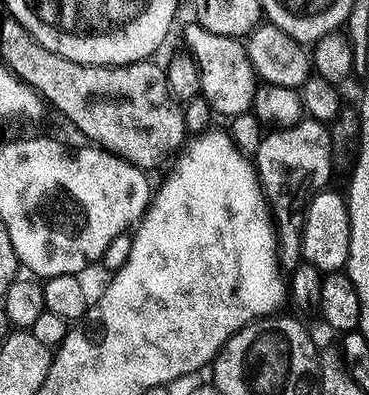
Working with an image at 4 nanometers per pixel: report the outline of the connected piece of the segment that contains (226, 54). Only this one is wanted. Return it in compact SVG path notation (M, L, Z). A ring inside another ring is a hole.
M190 23L186 28L186 45L194 52L201 95L215 114L229 119L241 113L251 112L254 93L259 87L259 80L254 76L254 68L246 54L245 44L237 37L216 35L204 26Z

